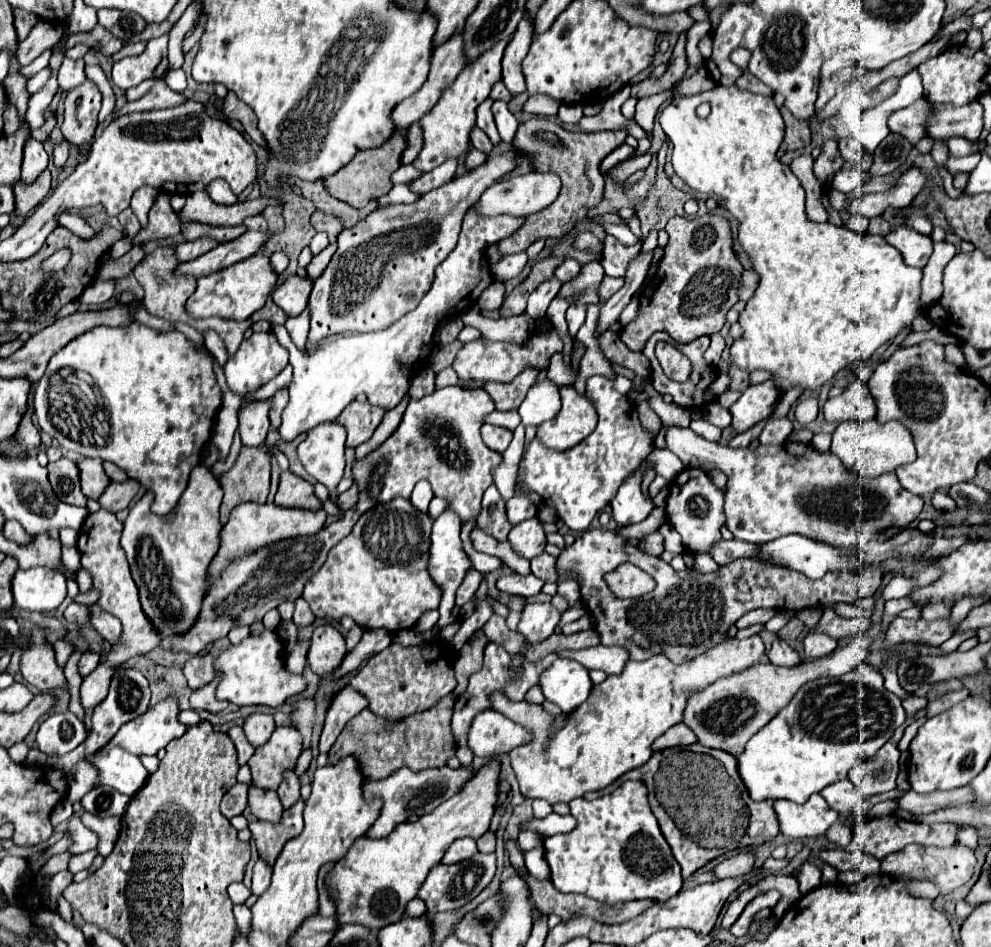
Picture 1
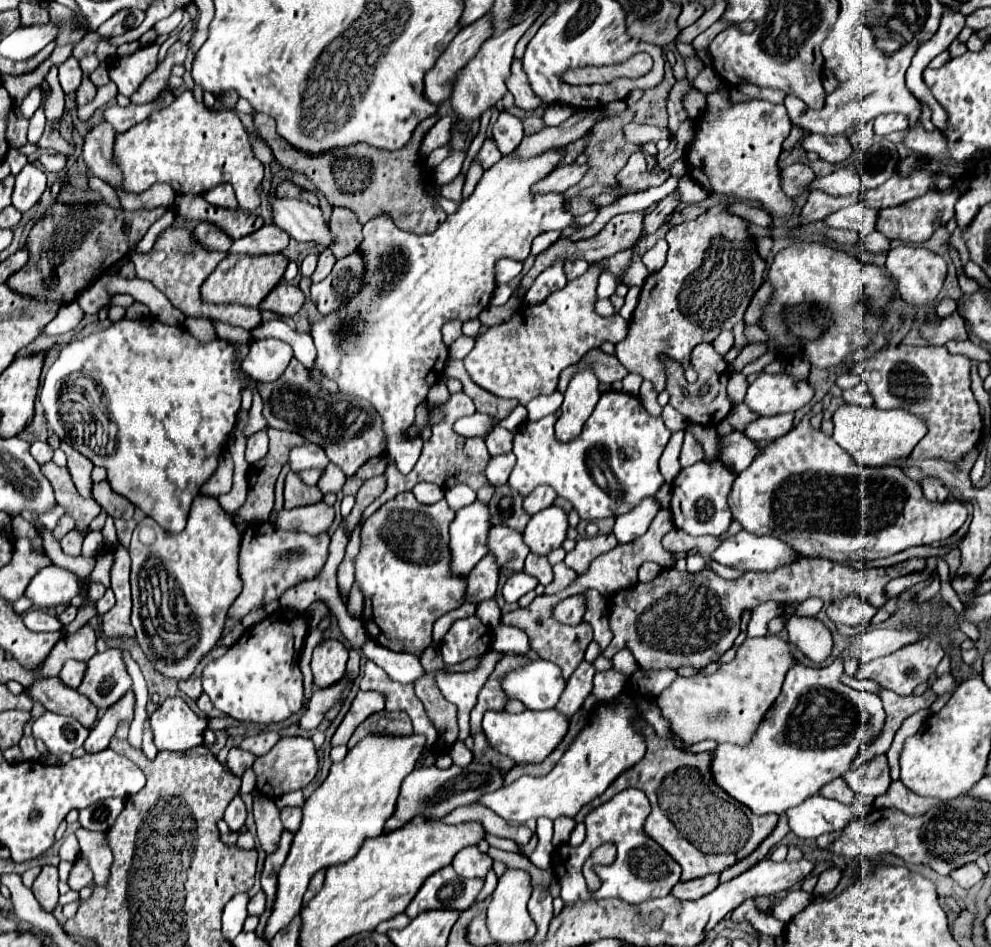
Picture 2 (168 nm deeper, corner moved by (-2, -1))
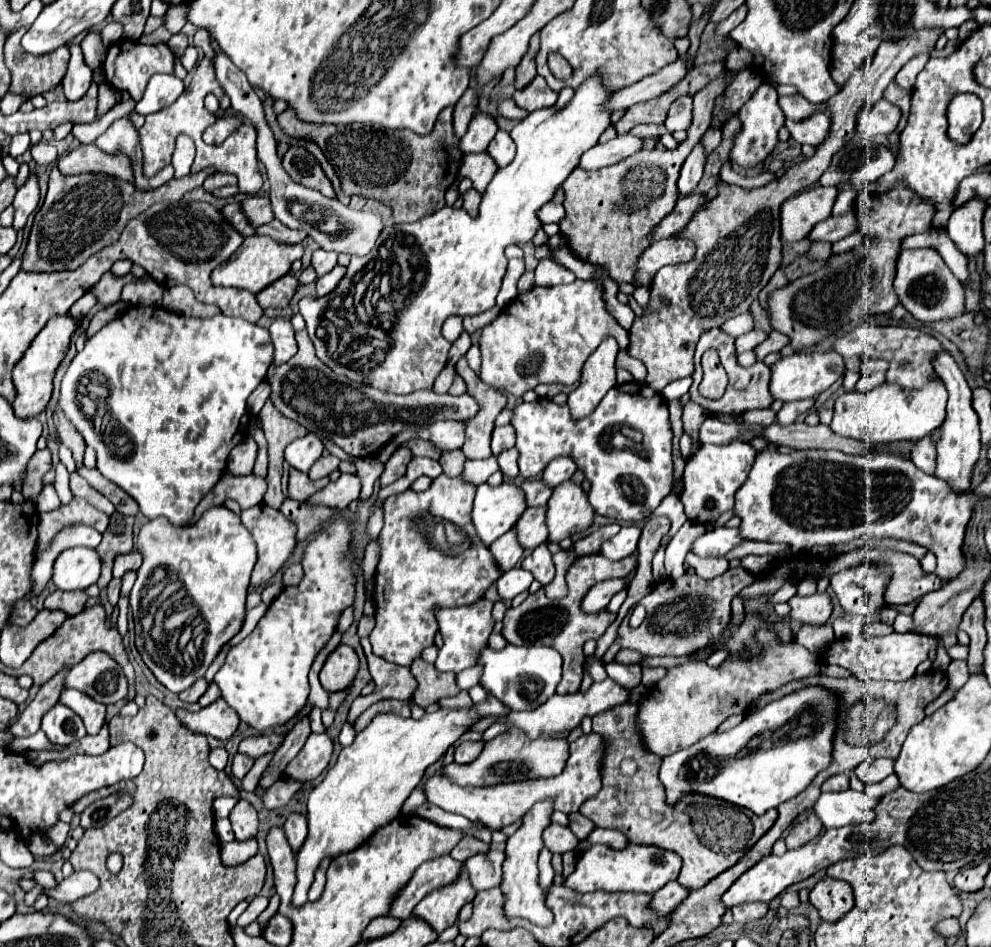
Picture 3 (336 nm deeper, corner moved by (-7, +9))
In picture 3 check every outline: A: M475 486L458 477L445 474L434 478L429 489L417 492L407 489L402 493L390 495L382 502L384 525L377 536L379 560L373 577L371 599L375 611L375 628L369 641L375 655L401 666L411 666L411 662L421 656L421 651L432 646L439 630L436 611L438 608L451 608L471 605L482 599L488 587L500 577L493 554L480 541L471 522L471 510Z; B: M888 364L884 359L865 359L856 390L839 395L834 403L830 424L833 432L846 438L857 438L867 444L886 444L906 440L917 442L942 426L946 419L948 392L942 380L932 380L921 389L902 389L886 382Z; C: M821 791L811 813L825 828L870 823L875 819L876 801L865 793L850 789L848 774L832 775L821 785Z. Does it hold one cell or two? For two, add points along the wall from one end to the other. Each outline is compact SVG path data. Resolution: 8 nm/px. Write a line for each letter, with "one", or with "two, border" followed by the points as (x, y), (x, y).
A: one
B: two, border (885, 382), (881, 382), (866, 392), (855, 390)
C: two, border (849, 788), (839, 791), (822, 792)

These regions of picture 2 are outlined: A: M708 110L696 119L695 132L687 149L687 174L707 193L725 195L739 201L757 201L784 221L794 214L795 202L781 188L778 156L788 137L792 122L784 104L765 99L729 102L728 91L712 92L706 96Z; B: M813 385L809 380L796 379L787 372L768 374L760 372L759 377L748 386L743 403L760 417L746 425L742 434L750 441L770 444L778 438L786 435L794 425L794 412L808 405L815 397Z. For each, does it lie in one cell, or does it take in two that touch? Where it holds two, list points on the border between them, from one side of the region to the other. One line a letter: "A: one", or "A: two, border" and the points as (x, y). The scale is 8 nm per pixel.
A: one
B: two, border (793, 412), (776, 414), (760, 416)

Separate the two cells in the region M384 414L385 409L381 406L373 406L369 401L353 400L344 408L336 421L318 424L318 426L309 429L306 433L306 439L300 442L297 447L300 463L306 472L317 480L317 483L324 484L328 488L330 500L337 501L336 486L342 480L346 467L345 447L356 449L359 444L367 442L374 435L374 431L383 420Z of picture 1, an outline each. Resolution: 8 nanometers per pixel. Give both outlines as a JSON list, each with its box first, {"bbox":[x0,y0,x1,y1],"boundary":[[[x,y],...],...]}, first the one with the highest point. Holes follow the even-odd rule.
[{"bbox":[336,400,384,449],"boundary":[[[353,400],[348,404],[336,420],[336,423],[346,427],[345,447],[349,446],[356,449],[359,444],[367,442],[374,435],[374,431],[383,420],[384,414],[384,408],[373,406],[369,401],[359,402]]]},{"bbox":[297,422,346,501],"boundary":[[[326,422],[309,429],[306,439],[297,447],[300,463],[308,474],[324,484],[330,492],[330,500],[337,501],[336,486],[342,480],[346,462],[344,460],[346,427]]]}]

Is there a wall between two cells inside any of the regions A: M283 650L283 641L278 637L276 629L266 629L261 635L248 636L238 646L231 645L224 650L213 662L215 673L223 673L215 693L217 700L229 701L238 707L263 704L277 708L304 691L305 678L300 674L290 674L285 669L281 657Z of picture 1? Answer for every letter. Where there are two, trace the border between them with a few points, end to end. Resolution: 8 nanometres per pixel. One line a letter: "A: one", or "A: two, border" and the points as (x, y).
A: one

